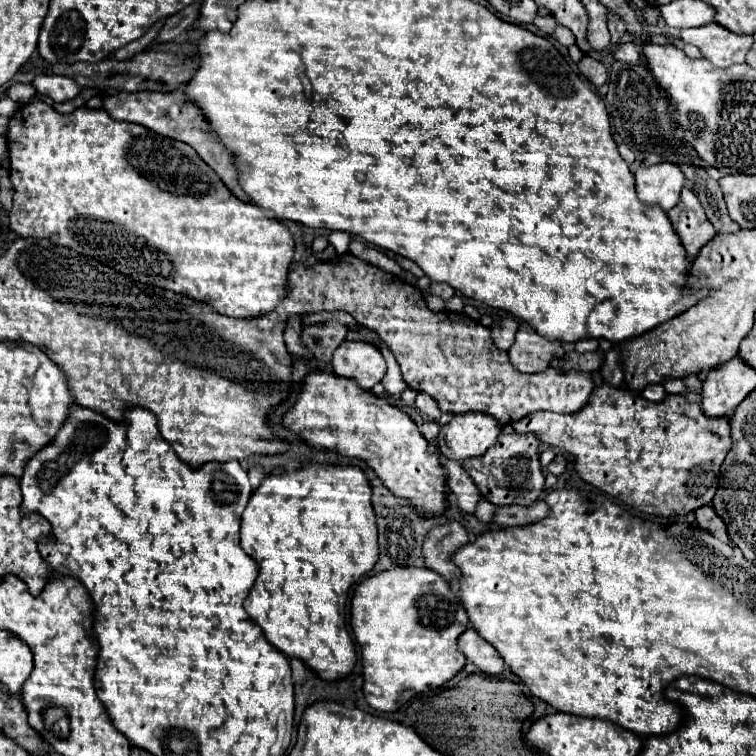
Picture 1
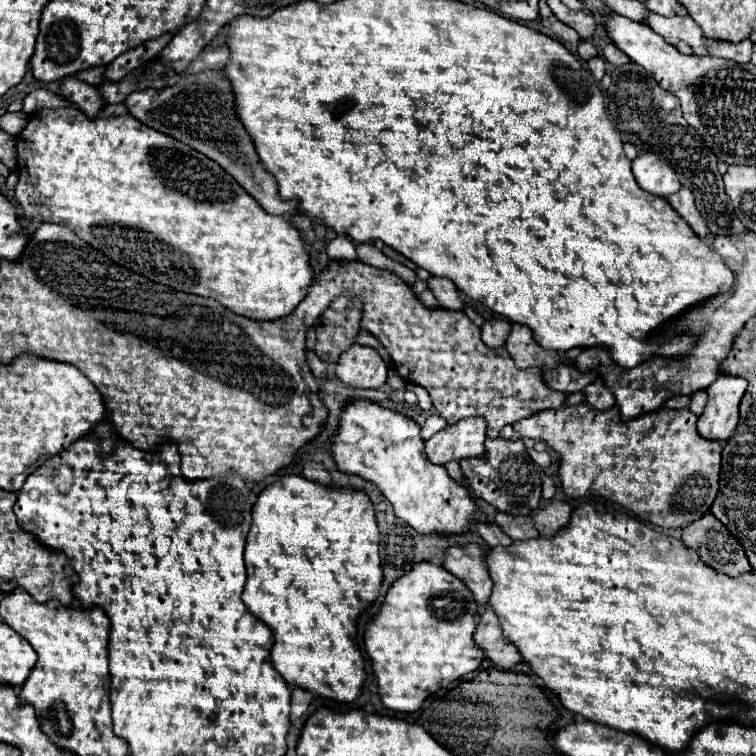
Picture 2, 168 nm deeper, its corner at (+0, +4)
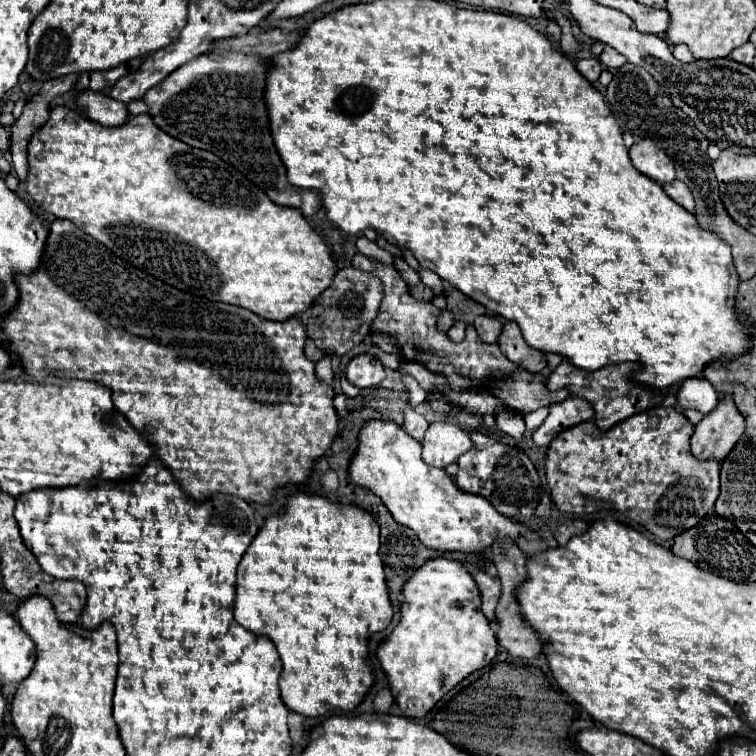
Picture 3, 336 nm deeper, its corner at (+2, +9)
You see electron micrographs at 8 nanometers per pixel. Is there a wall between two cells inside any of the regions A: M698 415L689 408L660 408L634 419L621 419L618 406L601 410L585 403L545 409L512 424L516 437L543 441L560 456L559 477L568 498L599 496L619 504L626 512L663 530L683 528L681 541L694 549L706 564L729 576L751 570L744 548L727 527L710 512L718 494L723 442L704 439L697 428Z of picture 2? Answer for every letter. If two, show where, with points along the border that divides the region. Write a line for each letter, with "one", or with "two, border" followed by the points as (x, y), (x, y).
A: two, border (709, 512), (704, 512), (683, 528)

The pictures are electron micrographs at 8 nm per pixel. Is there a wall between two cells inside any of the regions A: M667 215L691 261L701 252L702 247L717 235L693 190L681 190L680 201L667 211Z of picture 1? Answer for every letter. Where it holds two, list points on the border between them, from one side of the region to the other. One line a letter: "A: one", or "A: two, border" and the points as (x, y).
A: one

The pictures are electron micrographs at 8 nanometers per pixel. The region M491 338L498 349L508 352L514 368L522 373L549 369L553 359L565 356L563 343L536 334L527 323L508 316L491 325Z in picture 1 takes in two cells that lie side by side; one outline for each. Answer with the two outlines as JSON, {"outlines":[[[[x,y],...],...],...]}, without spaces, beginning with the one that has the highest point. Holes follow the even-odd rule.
{"outlines":[[[[508,316],[501,320],[496,319],[493,325],[491,325],[491,338],[494,345],[504,351],[510,349],[510,346],[514,344],[518,327],[519,320],[513,318],[513,316]]],[[[519,322],[514,344],[507,349],[510,362],[522,373],[538,373],[549,369],[553,359],[565,356],[562,342],[536,334],[527,323]]]]}

